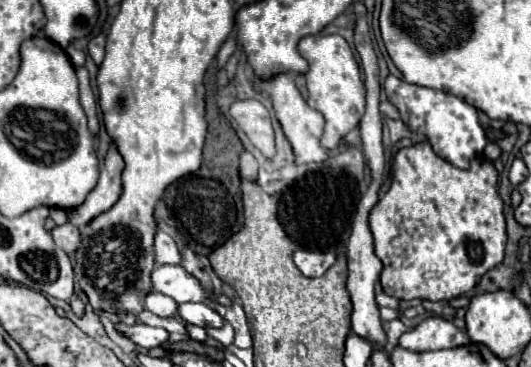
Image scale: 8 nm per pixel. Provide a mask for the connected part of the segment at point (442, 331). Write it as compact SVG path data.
M426 317L418 327L406 331L398 343L410 351L434 351L468 345L470 339L450 321L442 317Z

